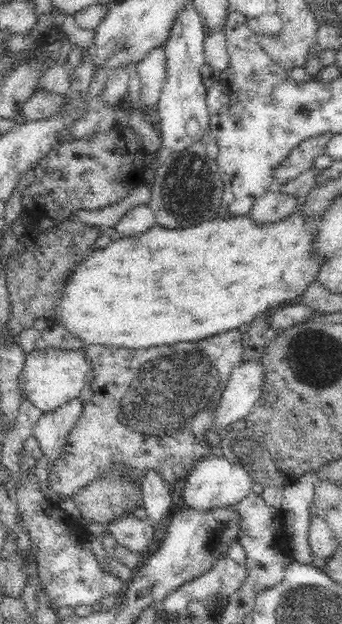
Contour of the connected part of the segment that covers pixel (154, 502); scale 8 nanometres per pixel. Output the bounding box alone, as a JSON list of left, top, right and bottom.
[141,470,172,527]

